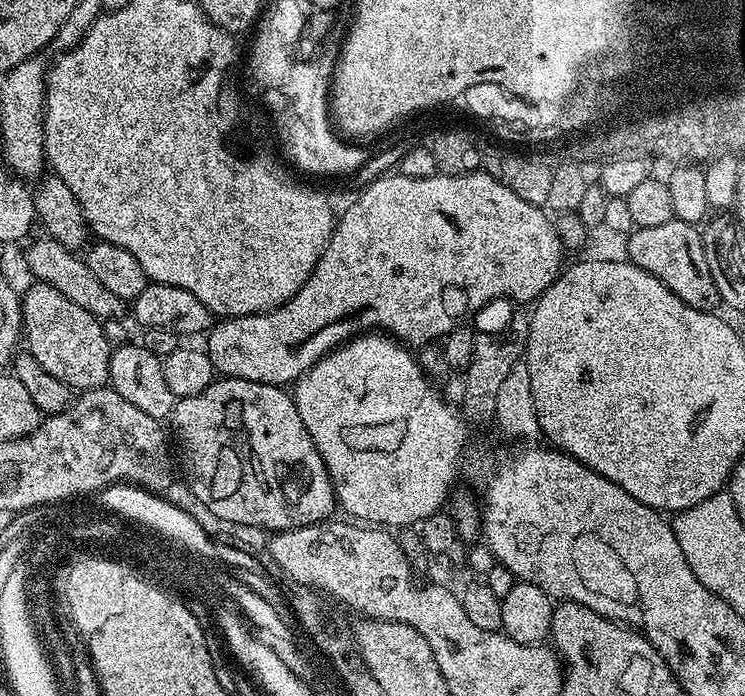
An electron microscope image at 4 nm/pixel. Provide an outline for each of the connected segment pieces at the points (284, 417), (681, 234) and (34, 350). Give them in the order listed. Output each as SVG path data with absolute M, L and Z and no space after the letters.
M216 378L202 394L179 397L170 417L184 451L187 483L199 501L227 522L264 528L269 534L316 524L329 519L338 508L336 490L322 462L322 454L318 454L306 426L302 426L295 399L284 392L287 391L275 384Z
M672 219L662 222L662 226L633 227L627 233L627 259L654 274L658 282L662 282L678 298L682 298L688 306L694 306L703 312L711 312L721 307L718 286L714 286L714 274L710 274L710 262L706 262L706 250L701 229L690 222Z
M32 282L28 289L23 289L20 309L24 319L22 336L26 341L26 351L35 358L38 366L42 366L42 370L54 374L58 382L66 382L74 390L103 388L109 383L108 371L113 345L108 342L101 321L82 310L82 306L70 302L66 294L58 294L54 286L39 282Z

